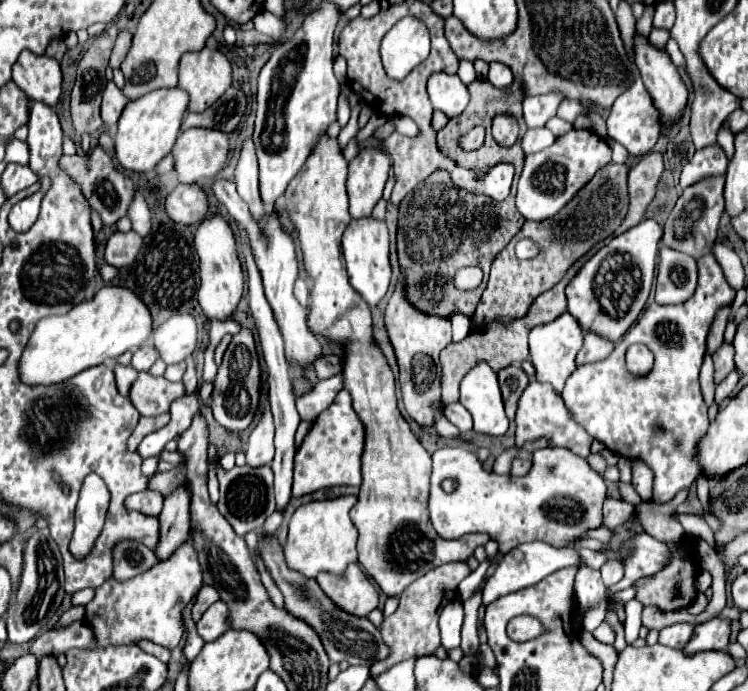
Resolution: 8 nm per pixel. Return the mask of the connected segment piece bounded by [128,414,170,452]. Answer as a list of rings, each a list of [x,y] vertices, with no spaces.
[[[162,414],[162,416],[156,416],[156,418],[140,418],[136,430],[132,432],[132,436],[128,438],[128,450],[130,452],[136,452],[138,450],[138,444],[142,442],[144,436],[148,436],[150,432],[156,432],[158,428],[162,428],[164,424],[170,422],[170,414]]]

